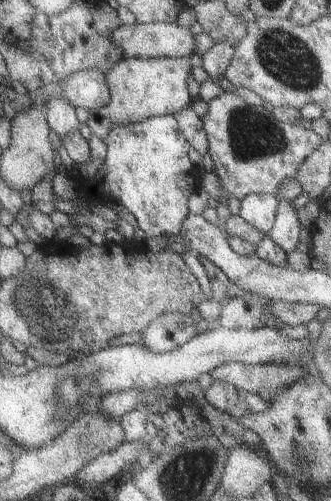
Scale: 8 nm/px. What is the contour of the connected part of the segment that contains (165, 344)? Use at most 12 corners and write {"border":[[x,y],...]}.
{"border":[[158,315],[140,332],[150,352],[168,352],[196,336],[190,315]]}

